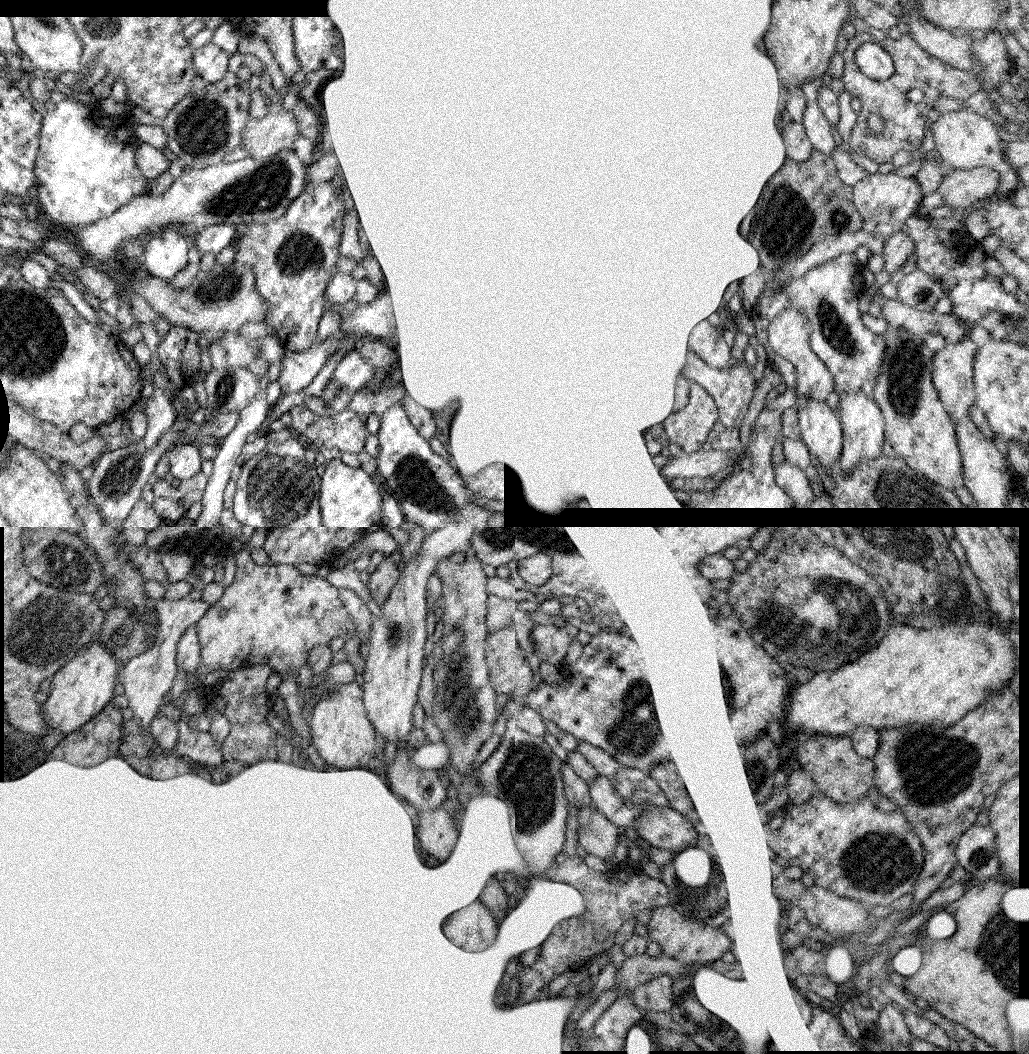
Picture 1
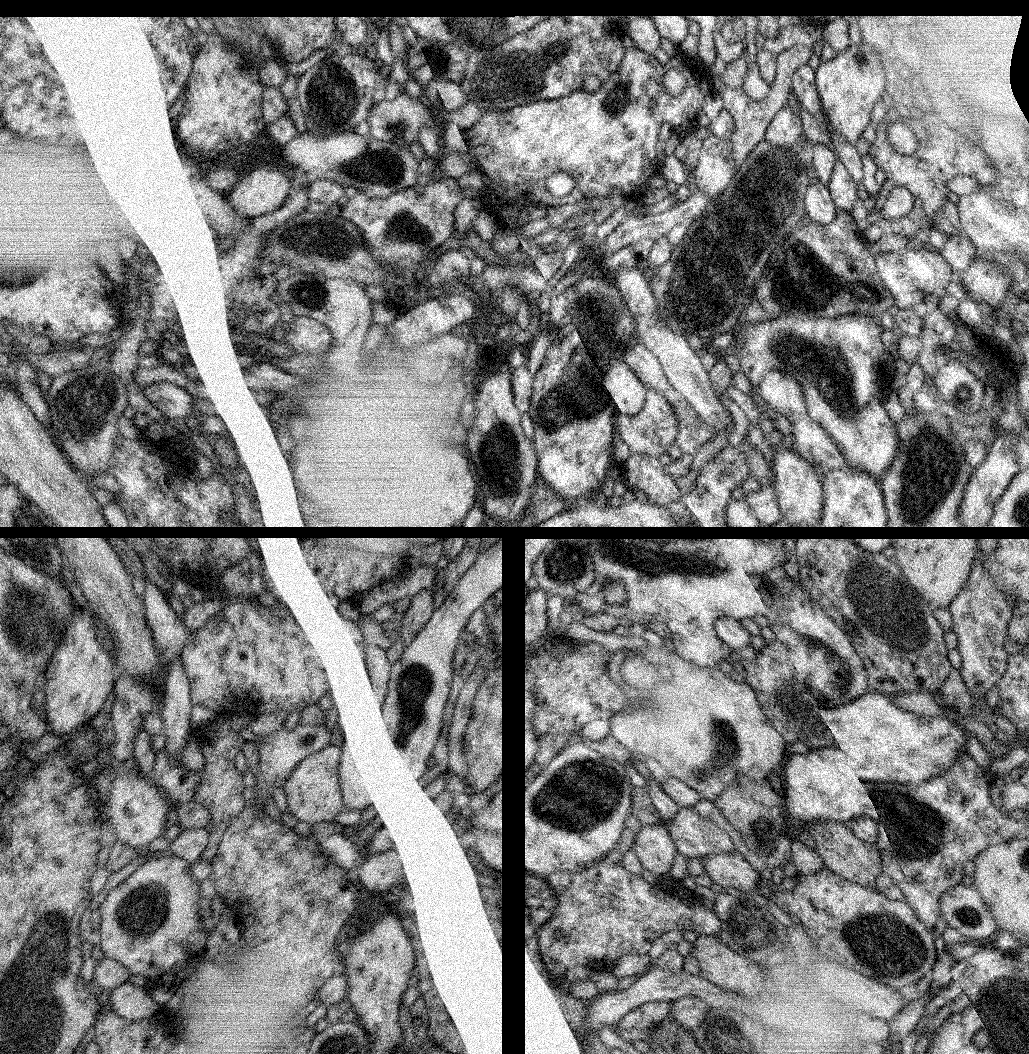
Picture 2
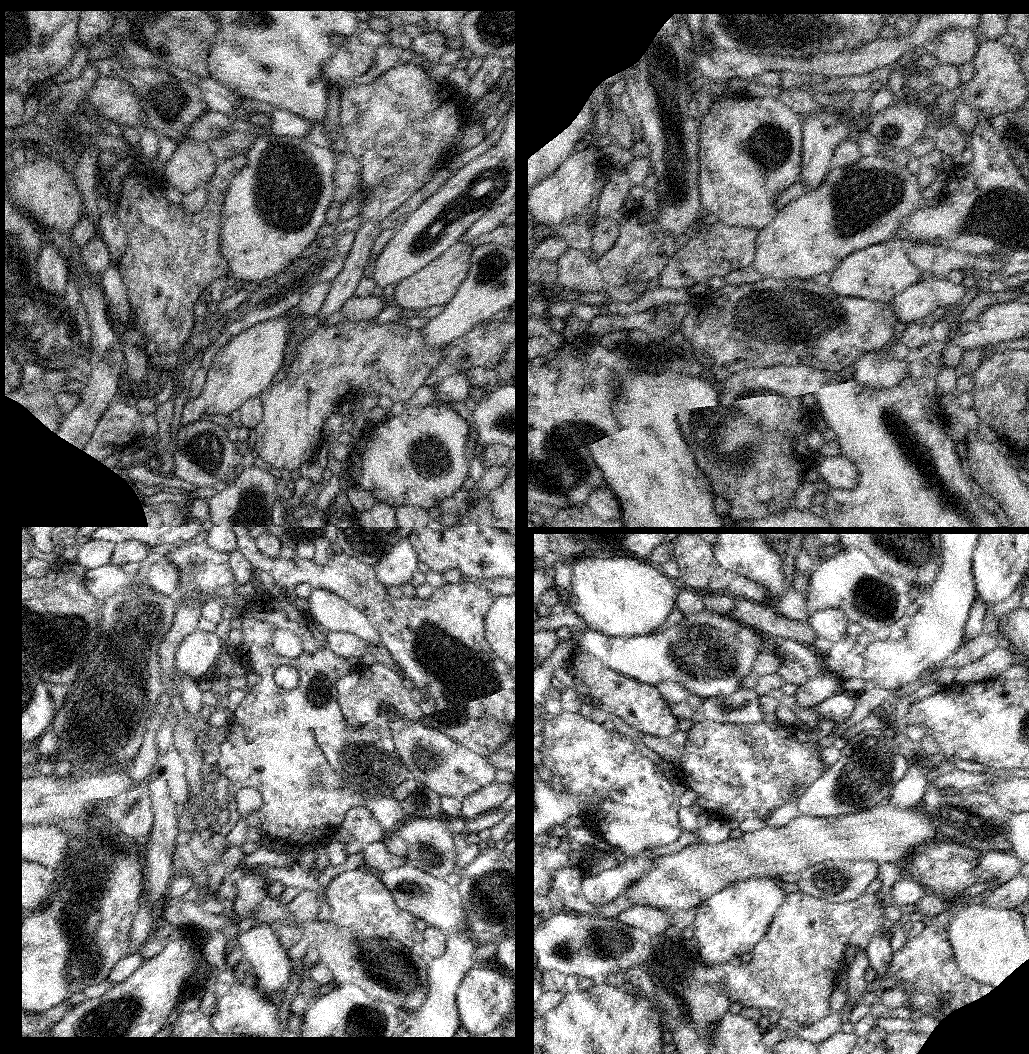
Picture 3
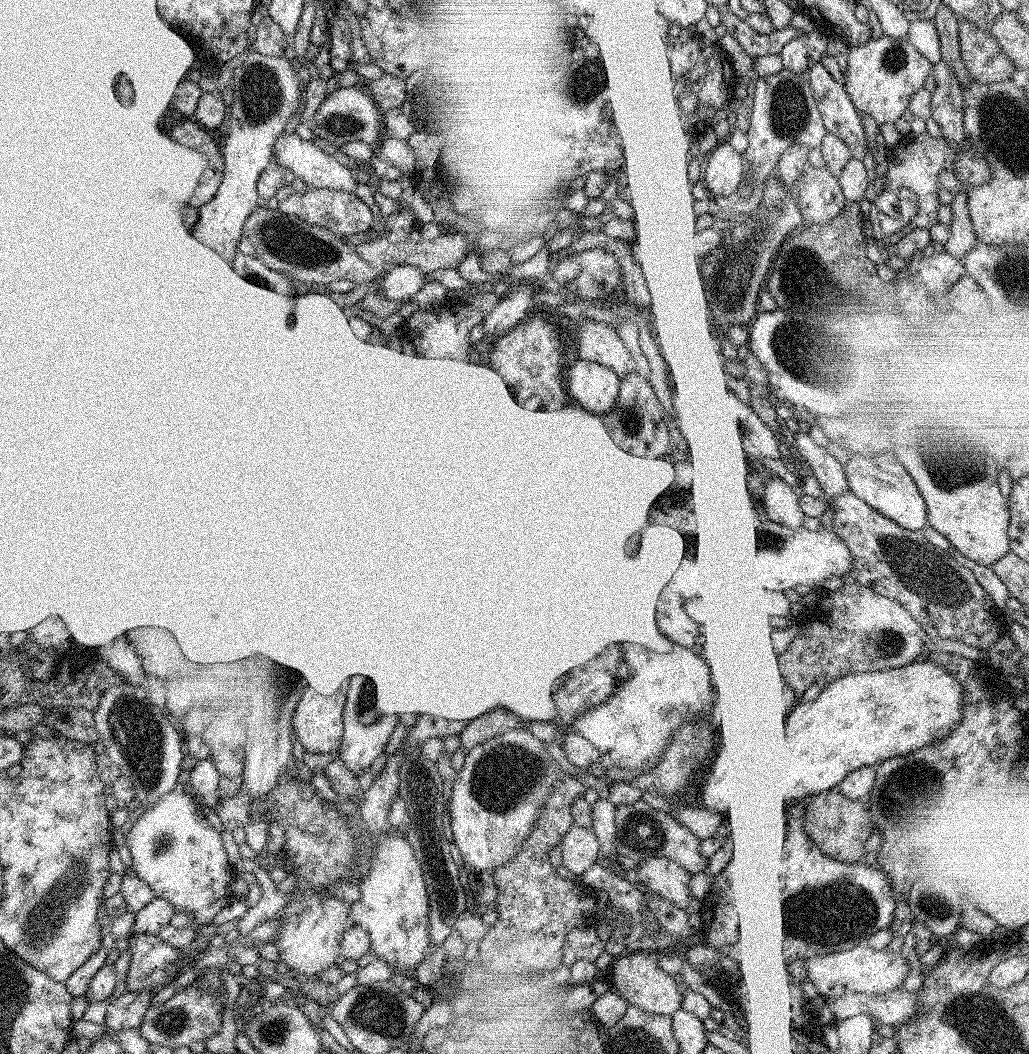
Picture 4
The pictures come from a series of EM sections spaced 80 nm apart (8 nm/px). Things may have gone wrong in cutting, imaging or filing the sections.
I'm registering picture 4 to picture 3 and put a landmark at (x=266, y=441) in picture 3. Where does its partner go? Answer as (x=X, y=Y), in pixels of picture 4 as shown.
(x=321, y=957)

